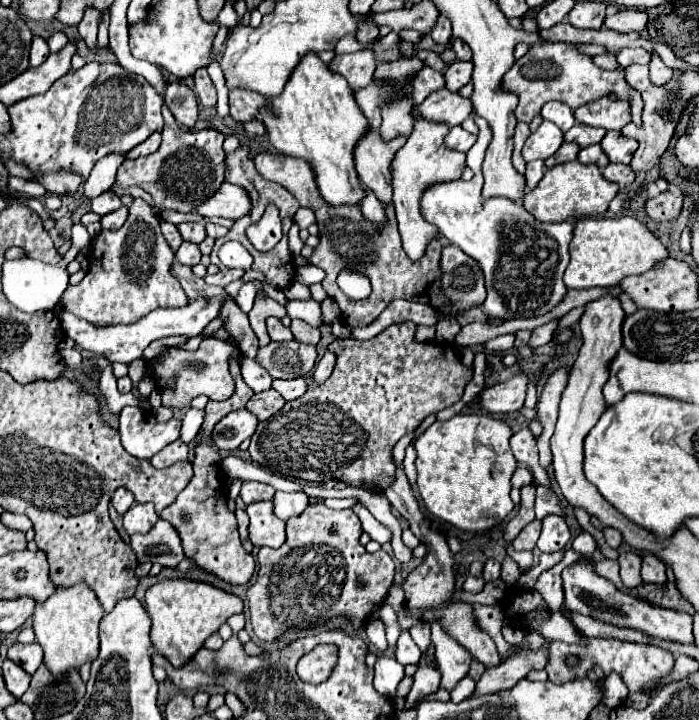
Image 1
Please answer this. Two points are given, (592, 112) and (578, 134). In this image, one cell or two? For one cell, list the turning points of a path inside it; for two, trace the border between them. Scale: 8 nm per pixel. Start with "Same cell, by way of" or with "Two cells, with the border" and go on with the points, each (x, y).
Two cells, with the border (577, 122), (583, 123), (587, 126), (590, 125), (590, 127), (599, 127), (607, 130)

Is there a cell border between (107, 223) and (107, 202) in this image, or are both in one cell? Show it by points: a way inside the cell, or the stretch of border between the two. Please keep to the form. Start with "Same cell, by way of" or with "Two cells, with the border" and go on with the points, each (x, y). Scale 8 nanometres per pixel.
Two cells, with the border (101, 216), (109, 215), (110, 213), (117, 211), (118, 209), (120, 209), (120, 207), (123, 206)

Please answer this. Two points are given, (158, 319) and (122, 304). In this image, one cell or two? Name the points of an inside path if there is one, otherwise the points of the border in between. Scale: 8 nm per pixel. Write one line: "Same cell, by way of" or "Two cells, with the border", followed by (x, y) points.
Two cells, with the border (63, 310), (77, 315), (84, 321), (88, 321), (95, 328), (102, 328), (103, 326), (135, 323), (154, 309), (182, 308), (188, 304), (189, 300)

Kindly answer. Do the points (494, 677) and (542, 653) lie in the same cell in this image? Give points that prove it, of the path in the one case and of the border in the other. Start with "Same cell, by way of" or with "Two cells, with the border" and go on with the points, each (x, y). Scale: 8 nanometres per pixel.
Same cell, by way of (507, 667)

